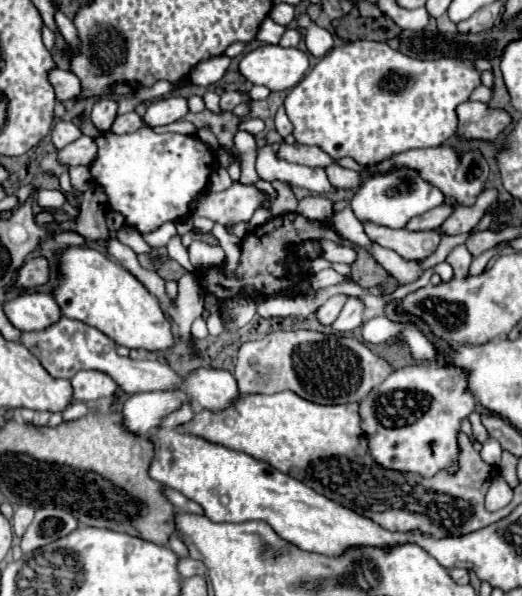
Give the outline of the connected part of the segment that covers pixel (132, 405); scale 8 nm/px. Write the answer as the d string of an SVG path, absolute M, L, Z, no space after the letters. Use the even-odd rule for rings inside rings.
M156 391L156 393L138 393L124 401L122 419L124 429L132 435L148 435L160 419L178 409L180 403L188 399L184 391Z

